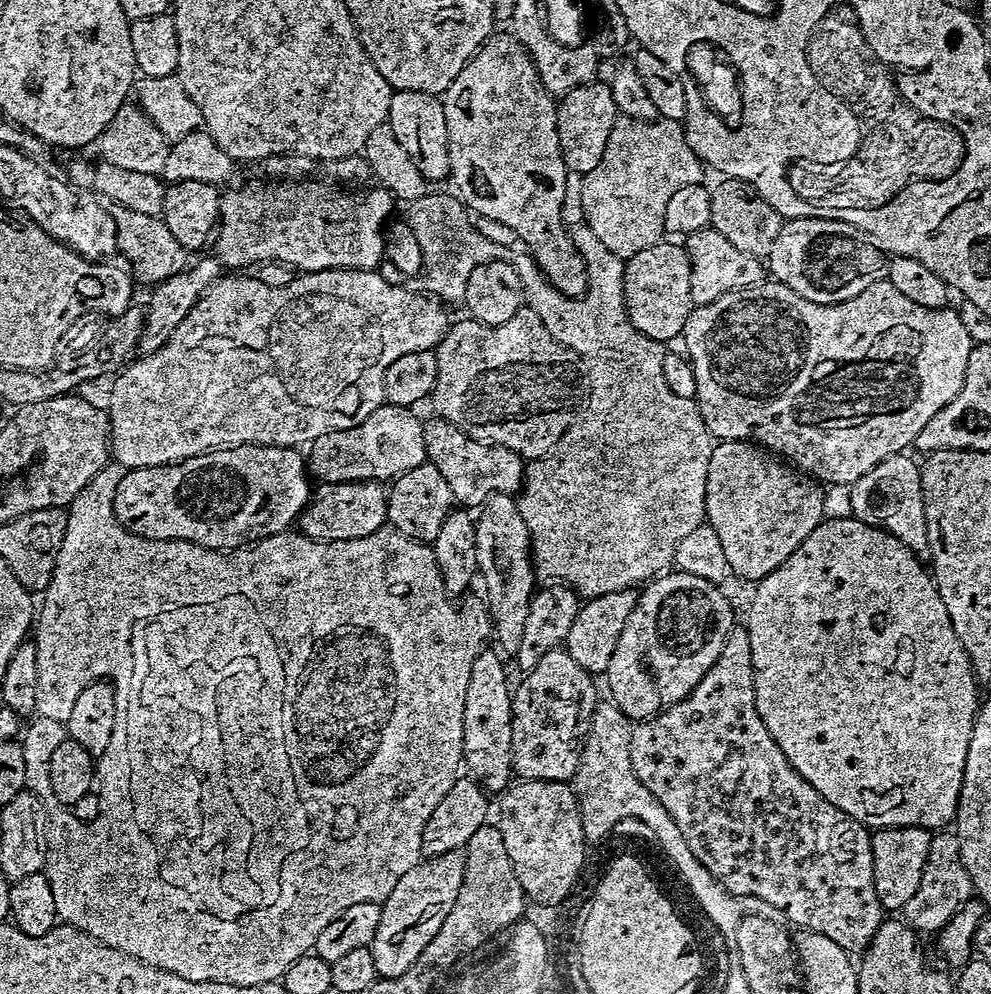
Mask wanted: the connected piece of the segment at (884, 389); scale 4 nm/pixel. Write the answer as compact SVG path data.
M887 278L874 282L874 286L866 286L862 294L854 294L854 298L846 298L846 302L837 304L810 302L779 282L765 282L756 288L722 294L722 298L714 302L693 307L691 314L686 318L683 340L682 348L692 362L696 379L696 407L700 409L700 416L704 419L704 425L708 427L709 436L717 441L751 440L825 485L844 486L858 482L858 478L874 470L878 462L903 453L915 445L922 426L926 426L926 422L930 422L930 418L934 418L934 414L938 414L938 410L947 406L956 397L958 390L962 390L966 366L970 362L970 354L974 347L970 334L966 334L966 325L962 323L960 313L955 307L918 306L918 302L905 298Z

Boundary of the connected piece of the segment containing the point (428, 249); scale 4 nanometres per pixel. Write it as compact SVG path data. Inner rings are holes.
M430 190L422 198L411 201L407 205L406 222L410 230L414 230L418 246L422 246L423 291L441 302L460 302L464 298L470 270L491 260L508 260L510 254L500 244L513 243L514 237L507 226L502 222L494 222L494 218L476 216L473 220L464 201L451 191L448 192ZM471 219L476 222L477 229Z

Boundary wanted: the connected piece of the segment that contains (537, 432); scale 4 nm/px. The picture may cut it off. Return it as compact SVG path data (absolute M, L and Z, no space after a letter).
M527 306L520 308L518 314L514 314L514 318L510 318L510 322L502 322L502 326L486 326L471 318L463 319L457 324L456 321L449 323L448 331L444 333L444 337L434 349L438 362L438 378L434 382L430 404L436 407L435 415L441 420L450 422L458 430L462 430L472 440L482 440L486 444L500 444L503 448L514 450L525 461L531 462L538 459L539 456L547 456L552 451L552 447L567 434L569 426L577 423L578 417L585 407L586 369L580 357L566 346L562 346L562 342L558 342L558 338L554 338L554 334L550 334L550 330L546 330L542 318L538 318L538 314L534 314L534 310Z

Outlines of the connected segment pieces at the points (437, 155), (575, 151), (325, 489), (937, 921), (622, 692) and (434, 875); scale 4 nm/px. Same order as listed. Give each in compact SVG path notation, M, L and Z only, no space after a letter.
M414 90L393 91L390 98L387 124L392 127L406 154L414 161L429 182L447 181L450 176L450 150L446 134L446 114L439 95L430 92L415 92Z
M600 83L583 84L570 90L565 96L559 97L556 106L558 142L564 165L572 174L585 174L602 162L602 154L606 154L606 142L610 142L610 130L614 130L614 122L618 119L611 87L607 83Z
M355 480L337 484L317 483L311 489L308 504L298 517L298 531L311 540L342 542L366 538L388 524L388 493L378 480Z
M940 830L932 836L930 850L926 854L926 866L922 870L922 882L918 882L918 890L902 909L902 919L909 928L916 929L917 933L936 934L973 896L972 879L962 862L962 850L955 831Z
M675 570L665 571L651 582L643 585L642 591L637 595L634 610L630 610L630 618L626 618L626 626L622 626L622 634L618 638L618 646L614 646L614 658L610 658L610 666L606 673L608 688L612 691L612 696L610 696L611 703L622 709L629 720L633 722L649 720L651 716L657 716L658 713L665 712L670 706L682 702L682 698L689 696L694 690L694 686L698 686L698 682L702 682L706 670L710 670L710 666L714 666L714 662L718 662L718 654L722 654L722 646L726 642L730 630L734 627L732 604L724 597L724 591L725 589L721 585L706 582L706 578L694 578L694 574L686 574Z
M459 848L450 850L450 854L421 859L398 878L398 886L394 886L380 904L382 922L378 922L378 934L374 934L371 947L377 977L394 978L414 966L418 954L422 954L434 934L438 934L438 926L446 922L446 914L450 914L462 886L462 870L466 870L466 854Z

